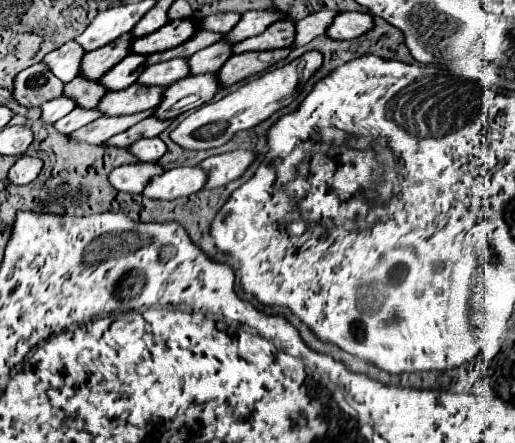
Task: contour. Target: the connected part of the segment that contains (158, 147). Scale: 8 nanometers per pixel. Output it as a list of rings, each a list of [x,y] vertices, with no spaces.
[[[145,138],[135,144],[131,144],[129,152],[139,160],[139,162],[155,162],[165,154],[165,144],[159,138]]]

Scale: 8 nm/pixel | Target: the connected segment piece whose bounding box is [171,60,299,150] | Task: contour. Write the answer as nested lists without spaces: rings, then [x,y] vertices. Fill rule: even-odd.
[[[293,60],[281,68],[275,68],[267,74],[263,74],[257,80],[251,80],[243,84],[239,90],[227,94],[225,98],[217,102],[209,102],[205,106],[199,106],[195,112],[185,116],[179,126],[171,132],[171,140],[179,144],[185,150],[209,150],[227,144],[235,132],[247,130],[269,118],[273,112],[279,108],[287,106],[293,102],[297,84],[299,84],[299,74],[297,74],[297,64],[299,60]]]

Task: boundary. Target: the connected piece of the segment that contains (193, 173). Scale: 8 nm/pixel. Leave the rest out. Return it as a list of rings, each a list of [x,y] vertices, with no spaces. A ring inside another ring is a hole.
[[[179,166],[151,178],[141,194],[149,200],[175,200],[199,192],[205,180],[207,174],[199,166]]]

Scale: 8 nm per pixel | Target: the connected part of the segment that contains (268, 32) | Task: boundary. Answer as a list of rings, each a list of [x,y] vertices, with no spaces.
[[[277,20],[275,24],[267,26],[261,34],[247,38],[239,44],[233,44],[233,54],[245,52],[261,52],[261,50],[275,50],[275,48],[291,48],[295,38],[295,26],[289,20]]]

